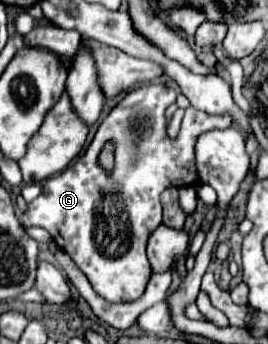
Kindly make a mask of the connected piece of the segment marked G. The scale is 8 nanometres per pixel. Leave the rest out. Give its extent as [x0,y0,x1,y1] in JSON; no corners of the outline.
[21,85,233,303]

